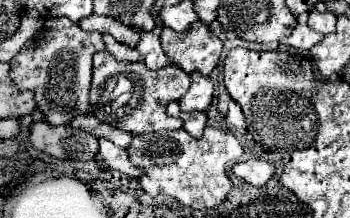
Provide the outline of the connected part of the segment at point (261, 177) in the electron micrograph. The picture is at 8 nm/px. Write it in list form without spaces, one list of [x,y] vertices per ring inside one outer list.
[[[246,159],[242,163],[236,163],[232,167],[232,175],[236,175],[238,179],[254,185],[254,187],[262,187],[266,185],[266,181],[272,177],[274,167],[268,161],[260,161],[260,159]]]

